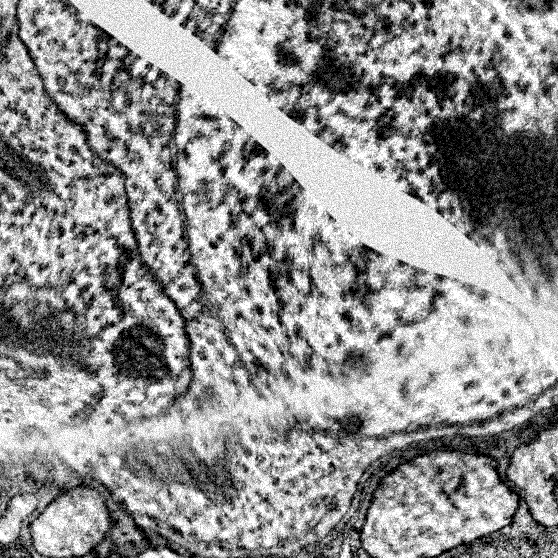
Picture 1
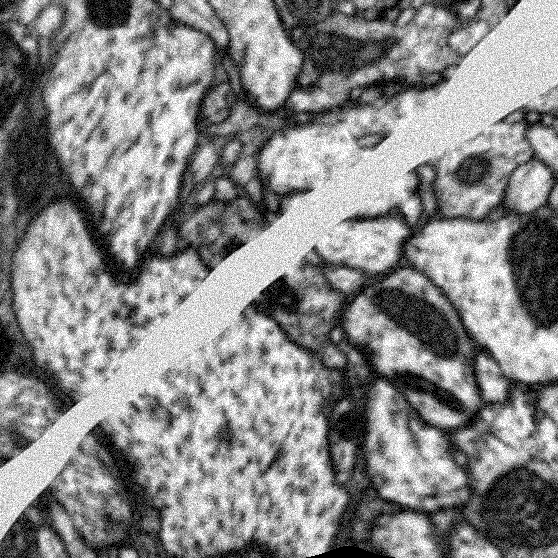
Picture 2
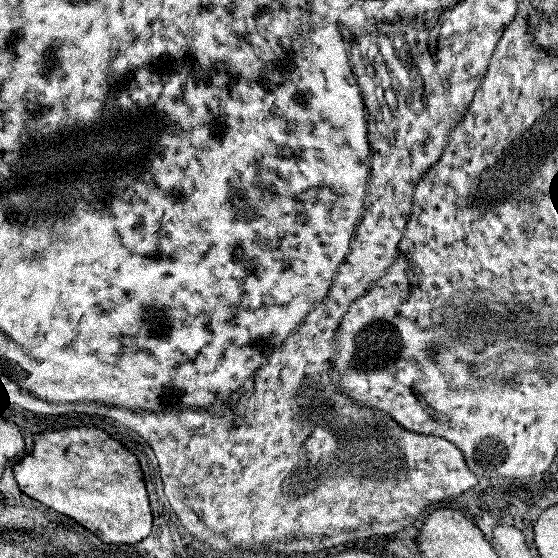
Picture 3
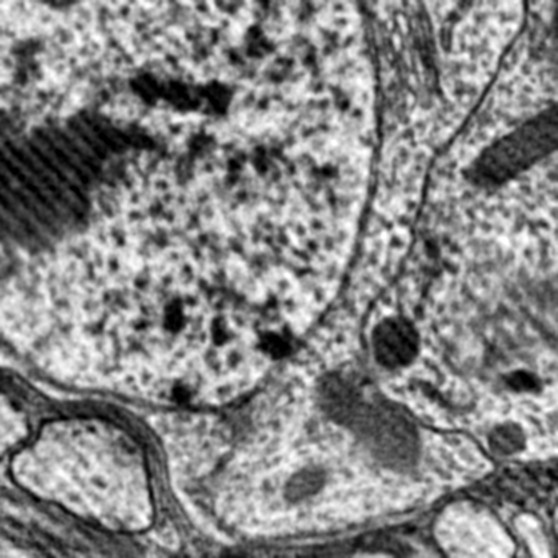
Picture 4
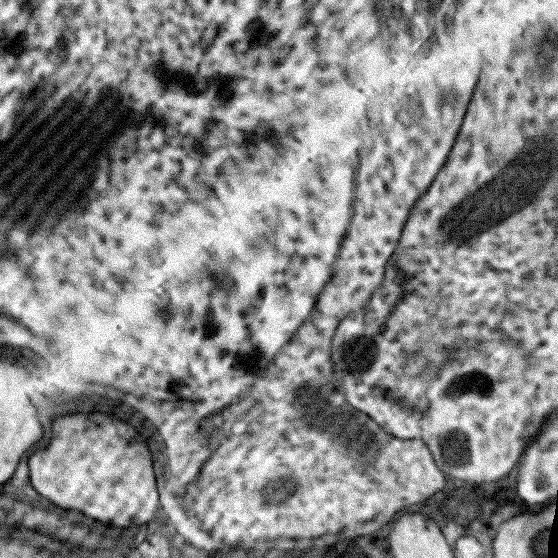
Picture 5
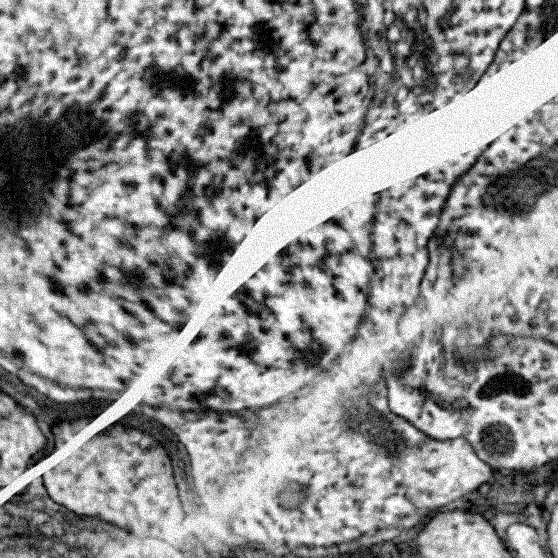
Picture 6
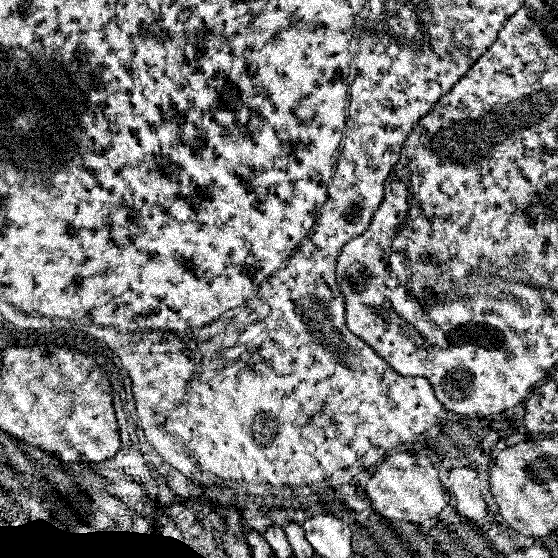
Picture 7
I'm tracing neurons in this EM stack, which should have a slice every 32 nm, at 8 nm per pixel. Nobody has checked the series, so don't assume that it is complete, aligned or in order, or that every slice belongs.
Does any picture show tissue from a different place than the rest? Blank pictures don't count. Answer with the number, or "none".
2

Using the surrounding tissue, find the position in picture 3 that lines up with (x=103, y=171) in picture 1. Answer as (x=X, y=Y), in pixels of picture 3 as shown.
(x=430, y=177)

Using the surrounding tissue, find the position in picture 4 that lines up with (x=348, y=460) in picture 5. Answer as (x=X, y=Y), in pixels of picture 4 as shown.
(x=379, y=453)

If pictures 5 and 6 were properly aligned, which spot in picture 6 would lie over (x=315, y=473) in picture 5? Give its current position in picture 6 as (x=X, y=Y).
(x=333, y=479)

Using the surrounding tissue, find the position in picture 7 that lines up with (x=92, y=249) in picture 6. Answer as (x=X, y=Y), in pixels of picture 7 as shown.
(x=109, y=196)

